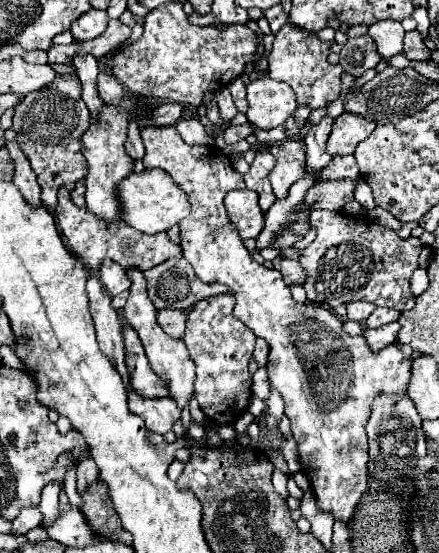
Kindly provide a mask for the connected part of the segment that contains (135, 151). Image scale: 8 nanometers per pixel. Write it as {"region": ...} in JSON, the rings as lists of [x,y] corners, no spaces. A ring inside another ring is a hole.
{"region":[[[129,120],[125,150],[127,150],[127,154],[129,154],[133,160],[143,158],[143,142],[141,142],[141,136],[139,136],[139,124],[137,124],[135,120]]]}

